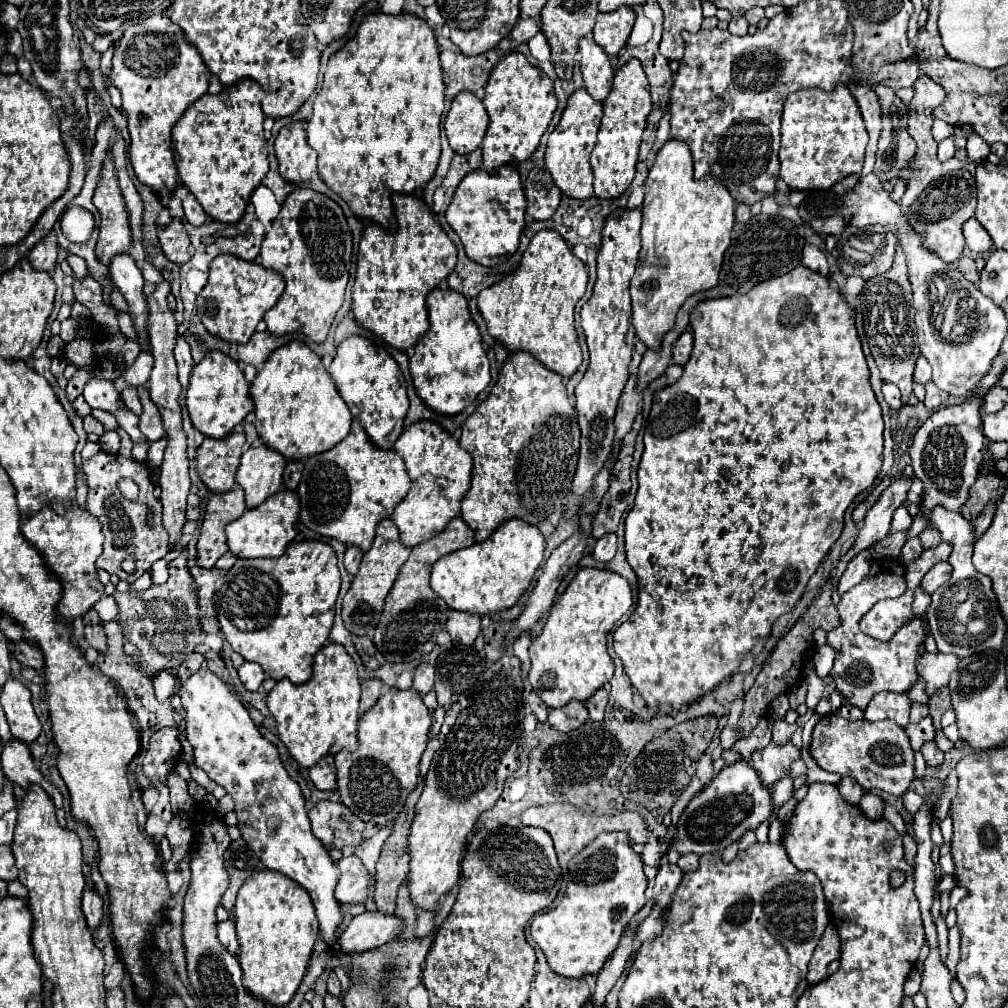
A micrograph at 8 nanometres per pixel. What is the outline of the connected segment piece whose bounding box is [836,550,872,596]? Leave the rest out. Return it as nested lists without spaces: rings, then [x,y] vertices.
[[[866,550],[866,552],[862,552],[862,554],[856,554],[852,560],[850,560],[850,564],[848,564],[848,568],[844,570],[844,574],[842,574],[842,578],[840,578],[840,582],[838,582],[838,594],[842,596],[842,594],[846,594],[852,586],[856,586],[858,582],[862,582],[866,576],[868,576],[868,572],[870,572],[870,562],[872,562],[872,554]]]

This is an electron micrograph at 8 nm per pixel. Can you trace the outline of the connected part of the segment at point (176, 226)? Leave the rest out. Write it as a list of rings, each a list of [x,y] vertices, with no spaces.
[[[172,218],[170,224],[158,226],[158,238],[168,260],[176,264],[186,264],[190,260],[192,246],[190,246],[188,232],[184,230],[184,224],[180,218]]]

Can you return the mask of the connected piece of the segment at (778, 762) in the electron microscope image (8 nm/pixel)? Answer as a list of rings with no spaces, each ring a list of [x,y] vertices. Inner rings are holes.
[[[770,742],[764,750],[754,752],[752,766],[758,772],[764,786],[772,786],[774,782],[782,780],[784,776],[790,776],[790,764],[800,758],[800,750],[794,744],[776,746]]]

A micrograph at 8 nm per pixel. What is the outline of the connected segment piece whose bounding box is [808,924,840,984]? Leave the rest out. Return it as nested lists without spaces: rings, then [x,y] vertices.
[[[828,924],[828,928],[824,930],[816,950],[814,950],[814,956],[810,960],[810,974],[816,976],[816,978],[808,978],[808,984],[816,984],[820,982],[822,978],[820,976],[826,976],[826,966],[832,962],[832,960],[838,960],[840,958],[840,938],[838,938],[838,930],[834,924]]]

